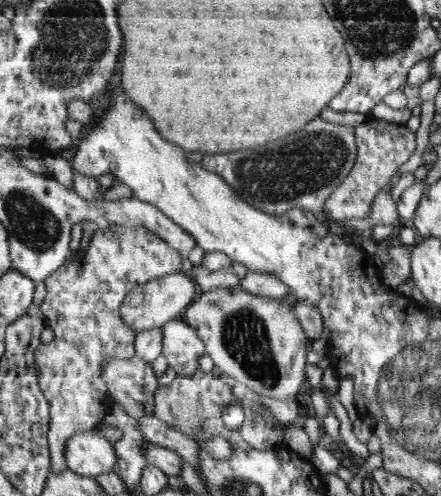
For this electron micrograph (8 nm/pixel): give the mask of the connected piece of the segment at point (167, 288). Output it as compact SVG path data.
M183 271L151 280L127 296L121 310L123 321L131 325L137 333L155 328L163 329L171 321L182 318L183 312L198 299L199 293L200 289L194 278Z

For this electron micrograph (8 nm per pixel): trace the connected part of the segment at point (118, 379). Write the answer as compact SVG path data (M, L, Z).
M137 356L130 359L111 357L104 364L103 379L109 386L109 397L131 416L154 416L159 377L150 362Z

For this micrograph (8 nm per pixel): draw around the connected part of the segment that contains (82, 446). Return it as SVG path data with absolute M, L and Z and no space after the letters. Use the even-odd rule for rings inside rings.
M96 430L79 432L67 441L66 459L71 471L86 477L110 473L118 462L116 446Z

